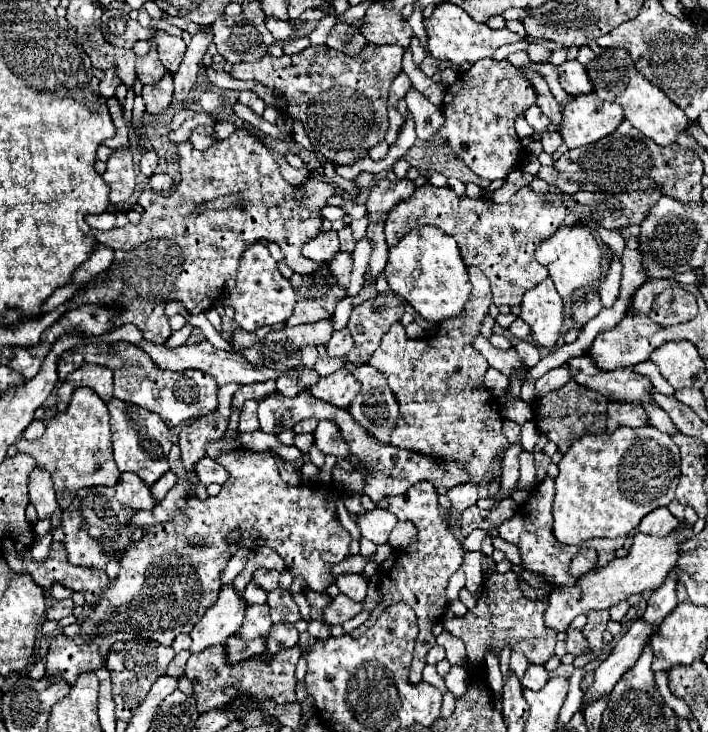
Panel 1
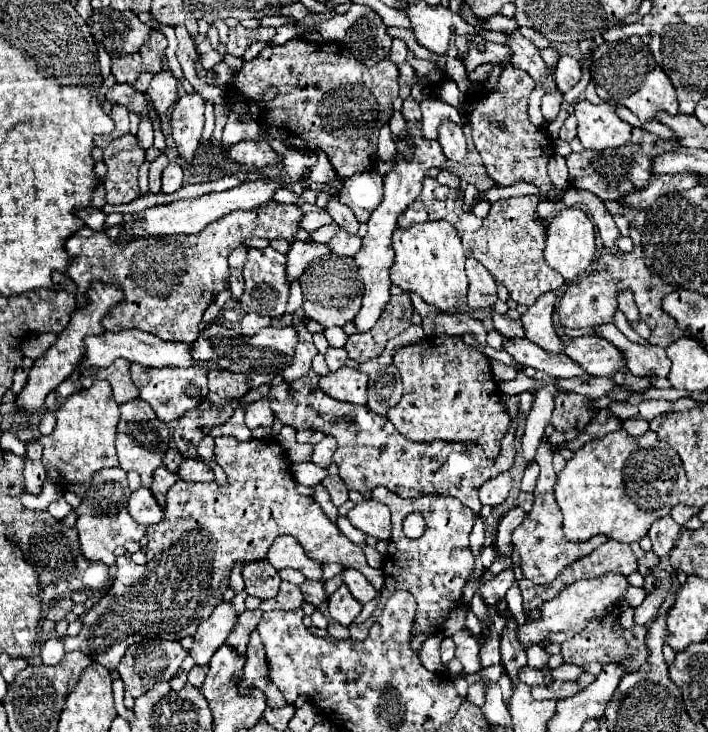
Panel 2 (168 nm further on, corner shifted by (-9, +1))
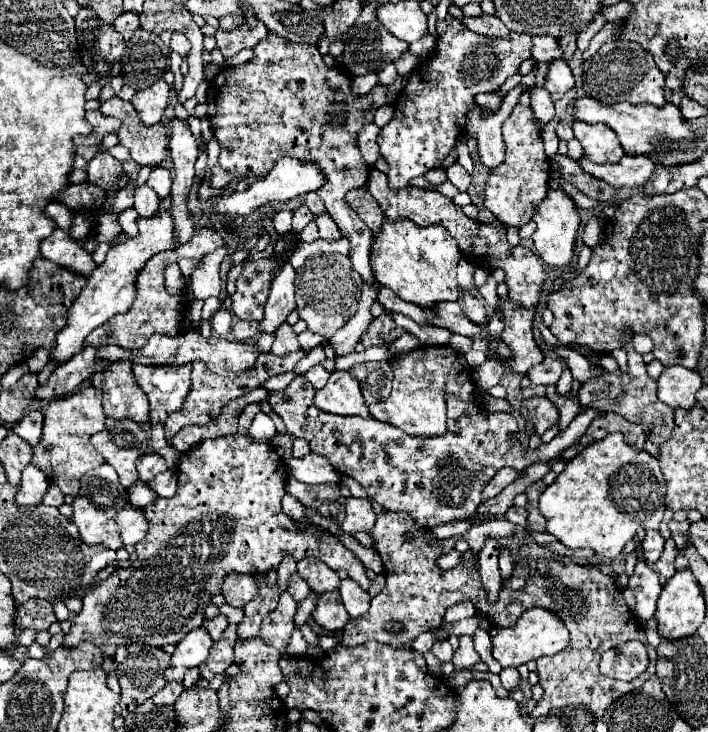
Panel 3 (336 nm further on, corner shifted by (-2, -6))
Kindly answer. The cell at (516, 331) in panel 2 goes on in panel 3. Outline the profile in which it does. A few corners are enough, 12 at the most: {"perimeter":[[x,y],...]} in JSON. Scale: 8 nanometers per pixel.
{"perimeter":[[461,291],[463,313],[479,325],[487,325],[487,311],[479,299]]}

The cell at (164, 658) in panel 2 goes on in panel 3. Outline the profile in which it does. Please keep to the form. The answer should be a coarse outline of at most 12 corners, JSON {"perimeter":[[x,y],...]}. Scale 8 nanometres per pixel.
{"perimeter":[[121,645],[113,655],[121,701],[131,713],[167,685],[169,655]]}

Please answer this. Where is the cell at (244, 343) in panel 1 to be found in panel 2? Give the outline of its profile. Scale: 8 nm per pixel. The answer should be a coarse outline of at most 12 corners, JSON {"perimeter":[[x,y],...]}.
{"perimeter":[[250,312],[240,320],[242,334],[254,336],[271,325],[271,318]]}

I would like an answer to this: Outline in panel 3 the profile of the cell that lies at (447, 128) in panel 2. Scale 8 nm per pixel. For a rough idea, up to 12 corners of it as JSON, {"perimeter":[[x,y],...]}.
{"perimeter":[[457,163],[445,173],[447,179],[459,189],[467,191],[469,173]]}

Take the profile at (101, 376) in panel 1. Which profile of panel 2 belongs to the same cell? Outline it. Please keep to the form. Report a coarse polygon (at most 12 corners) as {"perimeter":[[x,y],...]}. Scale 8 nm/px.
{"perimeter":[[118,358],[110,368],[86,368],[84,380],[108,380],[116,404],[138,398],[130,362]]}

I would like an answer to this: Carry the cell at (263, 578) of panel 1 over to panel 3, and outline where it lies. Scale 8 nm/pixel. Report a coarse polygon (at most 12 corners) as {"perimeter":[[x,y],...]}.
{"perimeter":[[229,575],[223,597],[243,607],[259,597],[253,575]]}

